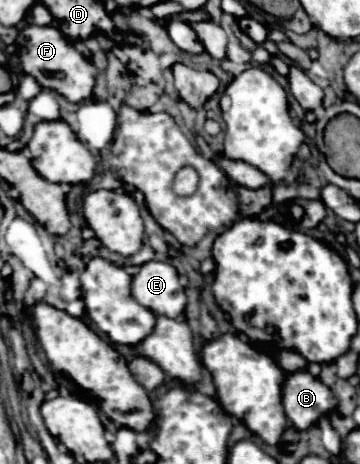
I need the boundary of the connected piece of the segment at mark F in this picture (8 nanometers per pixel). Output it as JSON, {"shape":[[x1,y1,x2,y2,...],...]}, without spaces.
{"shape":[[26,26,18,38,16,38,16,48,18,48,18,60,20,68,30,74,42,88,54,90,62,94,68,102,82,102,92,96,94,88,94,78,96,78,96,68,94,64,84,58,72,42,68,42,62,32,54,26]]}

